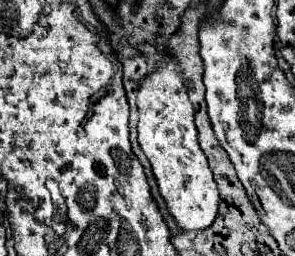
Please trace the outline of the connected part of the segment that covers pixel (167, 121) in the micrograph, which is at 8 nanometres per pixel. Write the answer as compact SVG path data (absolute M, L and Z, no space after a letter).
M160 59L160 67L150 73L138 89L138 107L142 111L138 119L138 141L152 165L168 213L182 231L202 231L216 219L220 193L208 167L208 159L198 143L194 107L174 65L172 59Z

